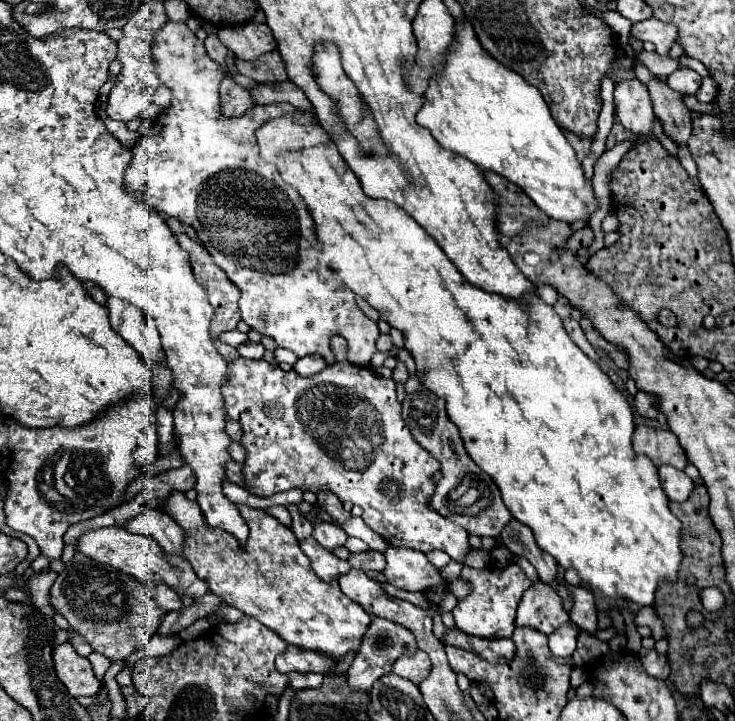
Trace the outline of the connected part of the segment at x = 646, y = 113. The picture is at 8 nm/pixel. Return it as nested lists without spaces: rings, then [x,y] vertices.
[[[632,78],[630,82],[614,84],[614,104],[616,116],[626,130],[636,136],[650,136],[654,124],[652,102],[648,96],[648,88]]]

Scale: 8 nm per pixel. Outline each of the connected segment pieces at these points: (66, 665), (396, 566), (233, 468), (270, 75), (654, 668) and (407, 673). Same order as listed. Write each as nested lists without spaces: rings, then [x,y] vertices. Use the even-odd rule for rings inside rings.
[[[70,642],[56,644],[52,652],[52,660],[58,678],[74,698],[98,694],[100,682],[92,672],[92,664],[88,662],[88,658],[78,656]]]
[[[388,546],[384,556],[386,568],[382,574],[386,576],[388,584],[400,590],[424,592],[442,582],[440,570],[432,562],[428,562],[424,552]]]
[[[226,462],[226,480],[234,484],[242,484],[242,464],[238,462]]]
[[[272,50],[254,62],[234,58],[234,64],[238,68],[238,74],[244,74],[256,82],[282,82],[288,78],[278,50]]]
[[[648,650],[646,654],[642,654],[642,664],[646,668],[646,672],[654,678],[668,678],[670,674],[670,662],[664,654],[658,654],[656,650]]]
[[[416,650],[414,654],[406,654],[398,658],[392,666],[392,672],[412,680],[414,684],[420,684],[430,674],[430,660],[422,650]]]

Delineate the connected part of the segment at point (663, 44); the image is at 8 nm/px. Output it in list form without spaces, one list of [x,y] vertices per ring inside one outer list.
[[[650,18],[650,20],[634,24],[632,36],[636,36],[642,42],[652,42],[656,46],[654,50],[660,56],[668,56],[670,46],[676,42],[678,28],[672,26],[672,24],[668,24],[668,22],[658,22],[656,18]]]

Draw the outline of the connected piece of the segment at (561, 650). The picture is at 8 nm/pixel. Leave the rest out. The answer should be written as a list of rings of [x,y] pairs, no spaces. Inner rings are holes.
[[[566,622],[558,630],[554,630],[554,634],[550,634],[548,638],[550,638],[550,650],[560,658],[568,658],[576,650],[578,628],[572,622]]]

